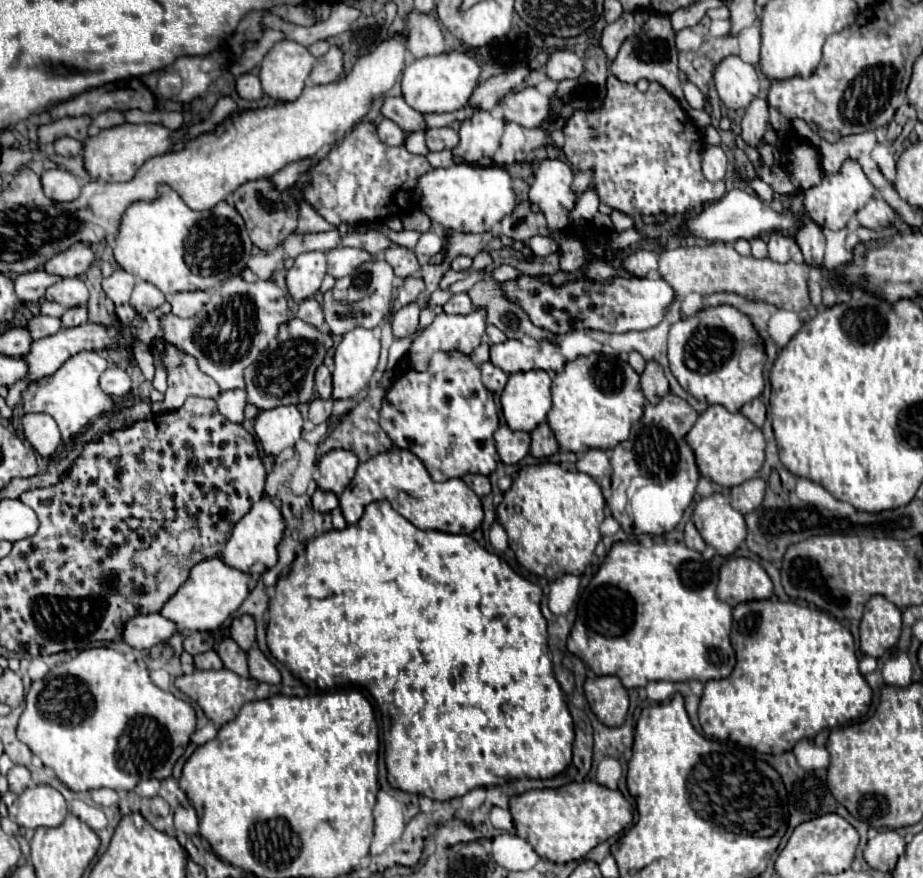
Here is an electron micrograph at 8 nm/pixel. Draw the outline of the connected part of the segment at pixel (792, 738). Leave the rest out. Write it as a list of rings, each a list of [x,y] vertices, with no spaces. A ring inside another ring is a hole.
[[[764,599],[764,601],[748,601],[748,603],[740,603],[734,607],[734,623],[732,623],[732,631],[730,631],[730,641],[732,647],[736,651],[736,667],[730,673],[730,677],[726,679],[718,679],[718,681],[708,681],[704,685],[704,695],[700,701],[700,725],[702,731],[708,737],[718,737],[718,739],[730,739],[734,743],[740,743],[744,747],[756,749],[760,753],[786,753],[792,751],[792,747],[800,741],[800,739],[812,739],[816,737],[816,733],[820,733],[822,729],[830,729],[842,723],[848,723],[852,719],[862,719],[868,709],[870,709],[870,701],[872,701],[872,689],[866,683],[866,679],[862,677],[860,669],[858,669],[858,659],[854,653],[854,639],[852,633],[840,625],[836,619],[832,619],[830,615],[818,611],[818,609],[810,609],[798,603],[784,603],[784,601],[776,601],[776,599]]]

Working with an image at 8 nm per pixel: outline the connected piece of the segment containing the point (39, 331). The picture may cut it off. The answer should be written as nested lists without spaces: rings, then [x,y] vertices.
[[[36,315],[28,323],[28,329],[30,329],[30,333],[32,333],[34,339],[56,335],[56,331],[60,331],[62,327],[64,325],[62,325],[62,319],[60,317],[44,317],[44,315]]]

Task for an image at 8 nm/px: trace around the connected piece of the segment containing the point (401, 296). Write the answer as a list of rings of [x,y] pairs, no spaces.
[[[408,277],[398,287],[398,301],[402,305],[408,305],[408,303],[416,301],[422,291],[424,291],[424,281],[420,277]]]

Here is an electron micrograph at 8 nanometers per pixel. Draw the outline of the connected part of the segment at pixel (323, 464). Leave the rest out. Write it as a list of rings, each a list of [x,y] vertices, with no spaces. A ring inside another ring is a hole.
[[[332,449],[324,453],[314,467],[314,481],[320,489],[340,495],[352,481],[360,461],[352,451]]]

